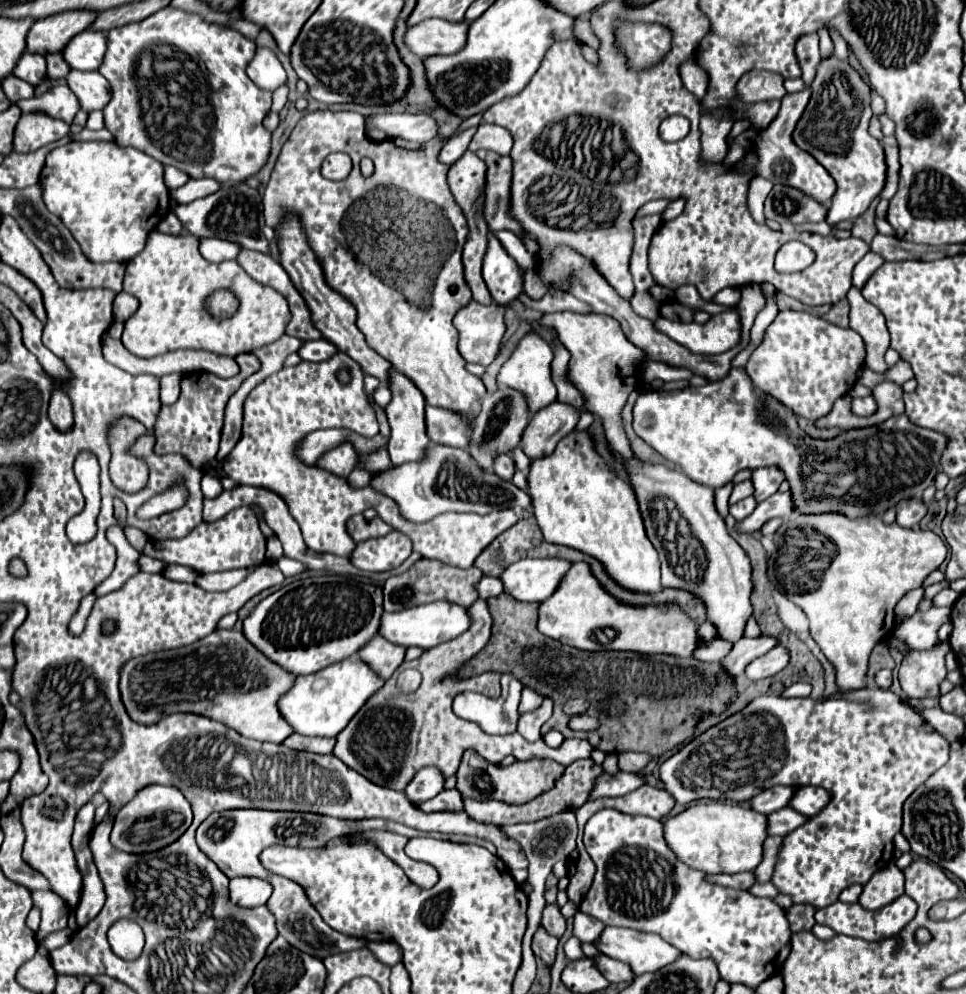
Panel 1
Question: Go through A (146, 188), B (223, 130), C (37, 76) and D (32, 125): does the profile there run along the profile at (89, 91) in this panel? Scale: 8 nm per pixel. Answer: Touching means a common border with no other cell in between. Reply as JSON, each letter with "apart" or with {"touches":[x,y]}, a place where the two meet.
{"A":"apart","B":{"touches":[110,87]},"C":"apart","D":"apart"}

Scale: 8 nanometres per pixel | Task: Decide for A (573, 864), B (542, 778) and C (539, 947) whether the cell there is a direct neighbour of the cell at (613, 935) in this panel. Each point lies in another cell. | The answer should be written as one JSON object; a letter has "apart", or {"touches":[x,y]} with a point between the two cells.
{"A":"apart","B":"apart","C":"apart"}

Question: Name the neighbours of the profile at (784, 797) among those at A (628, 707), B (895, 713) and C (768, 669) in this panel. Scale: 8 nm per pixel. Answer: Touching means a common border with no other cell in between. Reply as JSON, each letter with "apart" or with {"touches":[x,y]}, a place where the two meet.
{"A":"apart","B":{"touches":[771,786]},"C":"apart"}

